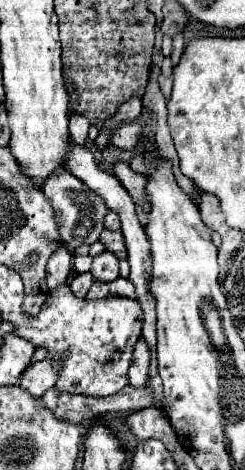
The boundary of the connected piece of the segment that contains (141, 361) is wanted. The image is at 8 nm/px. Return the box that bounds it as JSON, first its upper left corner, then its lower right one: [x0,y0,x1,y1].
[129,339,151,387]

